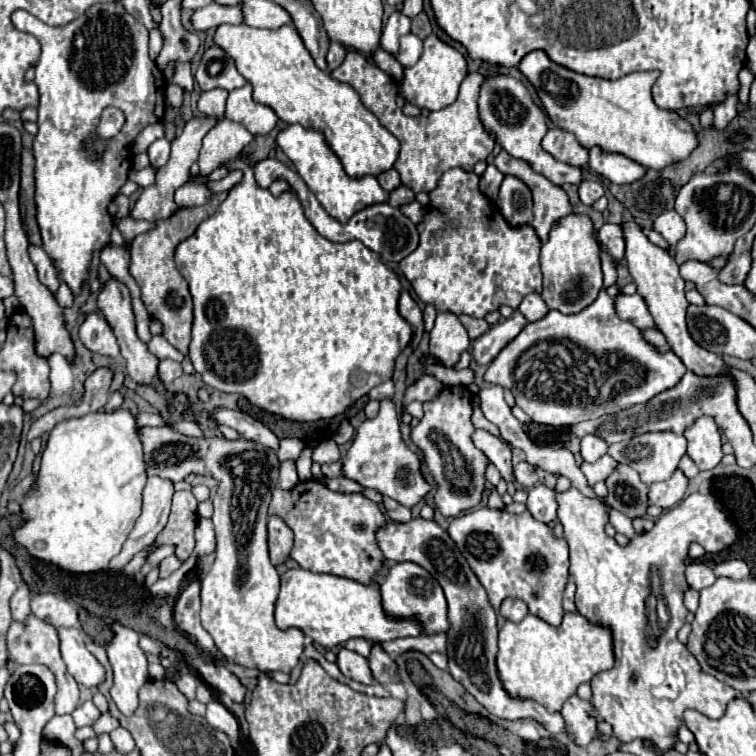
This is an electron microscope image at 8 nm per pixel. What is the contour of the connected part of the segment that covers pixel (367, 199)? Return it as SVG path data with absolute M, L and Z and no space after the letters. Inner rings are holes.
M289 124L287 128L283 128L277 134L275 144L295 164L295 170L299 172L299 176L303 178L307 188L315 194L315 198L325 208L325 212L331 218L339 220L341 224L345 224L355 212L359 212L359 210L363 210L363 208L367 208L371 204L389 200L389 194L383 192L383 188L379 186L375 176L365 176L365 178L359 178L359 180L349 178L347 172L343 170L339 158L327 146L325 136L321 132L317 132L317 130L307 130L301 124Z

